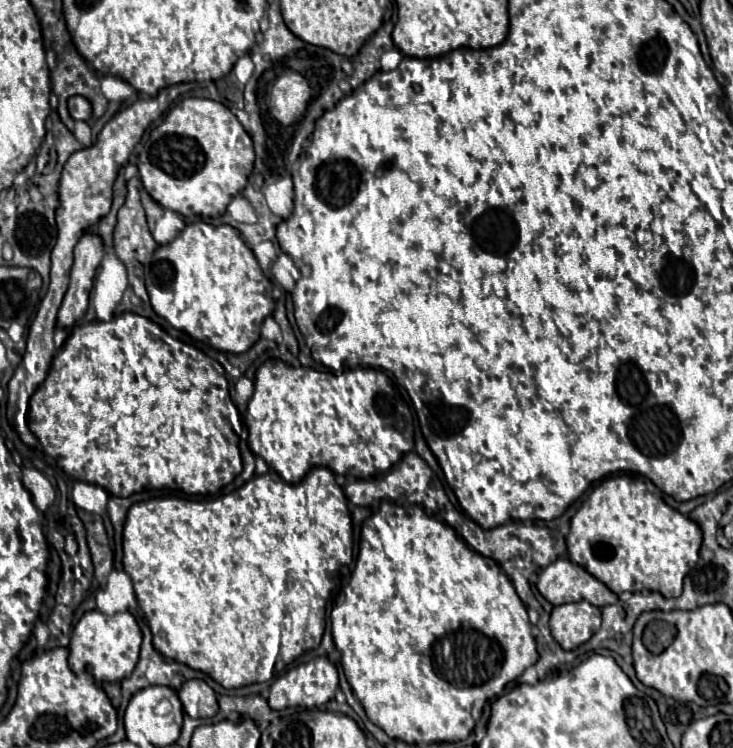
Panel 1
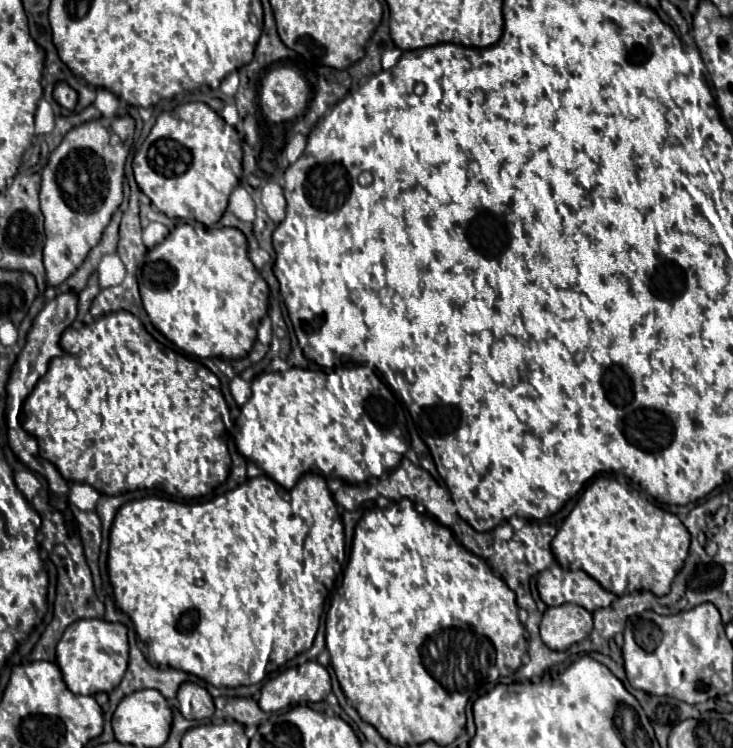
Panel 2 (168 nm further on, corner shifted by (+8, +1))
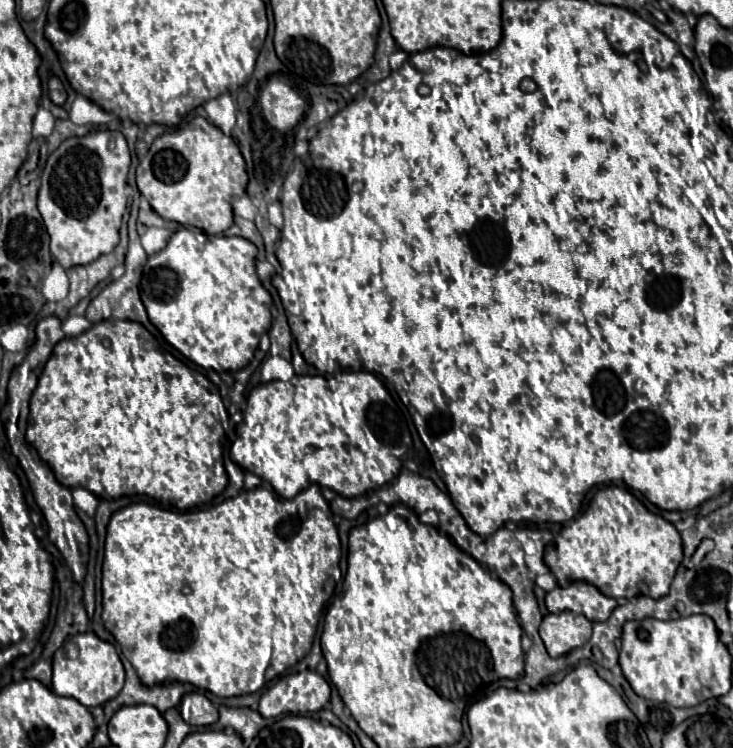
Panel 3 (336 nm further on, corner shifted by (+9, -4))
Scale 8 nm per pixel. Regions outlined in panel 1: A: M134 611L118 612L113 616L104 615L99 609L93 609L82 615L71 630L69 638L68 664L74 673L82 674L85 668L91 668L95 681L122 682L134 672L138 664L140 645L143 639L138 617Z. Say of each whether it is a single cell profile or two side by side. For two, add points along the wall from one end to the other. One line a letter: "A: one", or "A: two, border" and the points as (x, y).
A: one

